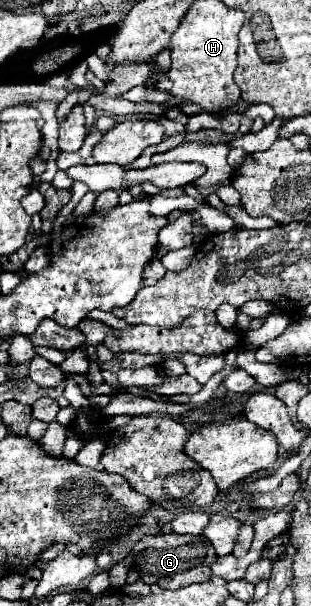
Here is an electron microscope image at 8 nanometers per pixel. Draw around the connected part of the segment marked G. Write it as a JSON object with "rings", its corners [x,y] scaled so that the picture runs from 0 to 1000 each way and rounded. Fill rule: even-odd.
{"rings":[[[566,880],[476,883],[476,886],[450,889],[431,899],[431,906],[418,909],[418,916],[354,942],[354,959],[360,959],[367,972],[392,969],[405,959],[405,946],[418,939],[431,939],[450,946],[457,959],[476,965],[521,965],[521,972],[579,972],[579,969],[598,969],[611,962],[662,959],[682,949],[675,932],[688,929],[688,922],[695,922],[688,903],[675,899],[675,893],[662,893],[656,883],[630,883],[630,886],[566,883]],[[624,896],[637,896],[637,899],[624,899]]]}

